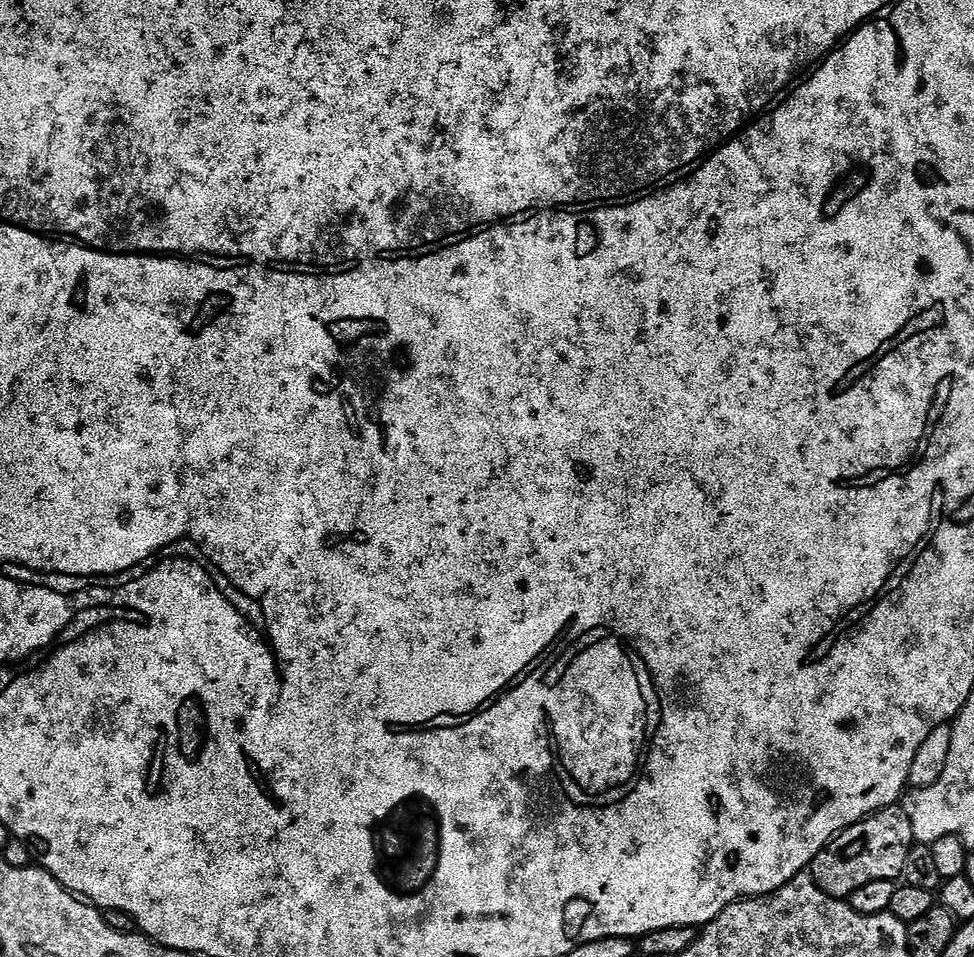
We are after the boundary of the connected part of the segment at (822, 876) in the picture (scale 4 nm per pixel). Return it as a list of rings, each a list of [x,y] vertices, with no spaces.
[[[903,807],[884,808],[850,826],[827,844],[812,860],[810,875],[826,894],[847,898],[854,894],[854,890],[859,890],[869,882],[899,881],[903,877],[906,858],[913,843],[914,830]]]

